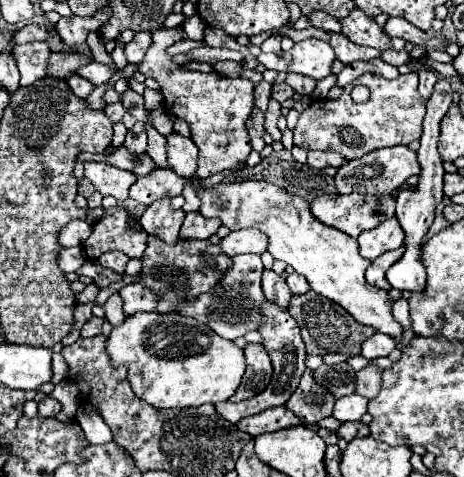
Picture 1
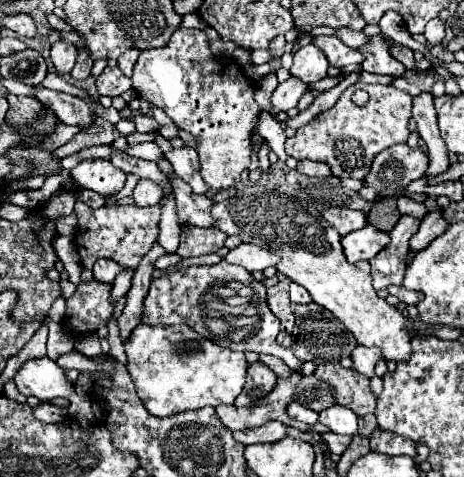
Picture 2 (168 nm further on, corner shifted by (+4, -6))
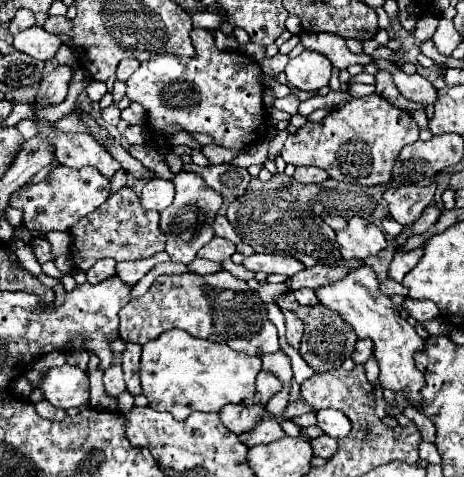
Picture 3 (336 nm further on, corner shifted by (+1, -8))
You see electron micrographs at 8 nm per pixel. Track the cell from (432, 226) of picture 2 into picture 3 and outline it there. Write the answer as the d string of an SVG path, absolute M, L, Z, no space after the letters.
M417 246L415 250L397 250L393 256L393 262L389 266L389 276L395 278L397 282L401 282L403 276L415 268L415 264L421 260L421 256L423 256L423 246Z

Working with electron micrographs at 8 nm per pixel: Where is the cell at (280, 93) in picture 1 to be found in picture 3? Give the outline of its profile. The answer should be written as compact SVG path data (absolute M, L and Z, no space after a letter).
M291 92L289 96L285 98L277 98L269 108L277 108L277 110L283 110L283 112L289 112L289 114L297 114L297 108L299 108L299 98L295 92Z

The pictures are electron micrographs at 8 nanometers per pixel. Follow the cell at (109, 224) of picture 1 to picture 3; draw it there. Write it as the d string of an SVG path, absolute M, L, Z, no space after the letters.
M121 188L119 192L111 194L105 200L105 204L101 204L95 212L77 220L77 224L73 224L71 228L71 236L73 236L71 258L75 268L83 272L87 272L101 258L113 258L117 262L141 260L165 248L165 236L159 228L159 214L143 210L139 198L131 188Z

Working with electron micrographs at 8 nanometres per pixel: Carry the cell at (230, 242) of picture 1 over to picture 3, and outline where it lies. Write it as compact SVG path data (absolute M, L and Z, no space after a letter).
M251 254L243 260L243 266L251 272L283 274L283 276L293 276L305 268L299 260L293 260L291 256L281 256L281 254Z

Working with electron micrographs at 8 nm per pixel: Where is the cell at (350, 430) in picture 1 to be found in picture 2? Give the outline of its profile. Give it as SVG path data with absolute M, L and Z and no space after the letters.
M326 432L326 434L322 434L322 440L326 442L326 446L332 454L342 454L348 448L352 438L350 436L340 436L340 434L334 434L334 432Z

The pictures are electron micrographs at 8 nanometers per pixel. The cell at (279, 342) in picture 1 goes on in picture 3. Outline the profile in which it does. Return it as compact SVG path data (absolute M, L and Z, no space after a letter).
M229 404L221 412L221 422L235 434L243 434L253 430L261 418L265 416L265 406L245 406L245 404Z

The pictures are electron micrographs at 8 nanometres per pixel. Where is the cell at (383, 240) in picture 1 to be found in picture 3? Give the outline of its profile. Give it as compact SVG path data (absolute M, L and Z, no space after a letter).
M349 218L349 228L337 232L337 242L345 260L365 260L387 248L385 234L375 224L363 218Z

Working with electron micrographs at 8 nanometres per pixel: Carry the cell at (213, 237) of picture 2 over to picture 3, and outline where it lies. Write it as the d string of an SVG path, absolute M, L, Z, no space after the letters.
M215 236L209 244L205 244L205 248L201 248L201 252L197 252L197 256L199 256L199 258L205 258L205 260L223 262L223 260L231 258L233 252L235 252L235 244L233 244L233 242Z

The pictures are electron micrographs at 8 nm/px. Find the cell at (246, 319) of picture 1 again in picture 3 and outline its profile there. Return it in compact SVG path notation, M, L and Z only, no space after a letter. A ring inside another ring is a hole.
M219 270L215 274L205 274L205 276L191 274L191 272L171 274L171 276L163 274L163 276L155 278L155 282L151 284L151 288L143 296L133 298L119 312L119 320L121 320L121 324L119 324L119 336L125 342L131 340L131 342L137 342L137 344L145 344L147 340L157 338L165 330L181 328L181 330L187 330L195 338L207 338L207 340L213 340L213 342L225 342L229 348L245 352L245 354L251 354L251 356L263 356L267 352L277 352L279 350L277 328L267 318L265 302L259 300L259 294L253 292L247 282L235 278L227 270ZM223 290L233 290L233 298L227 300L227 306L229 306L227 310L223 310Z

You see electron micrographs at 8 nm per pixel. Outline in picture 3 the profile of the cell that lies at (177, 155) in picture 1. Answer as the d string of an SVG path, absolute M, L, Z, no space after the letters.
M179 172L173 178L175 184L175 200L169 208L161 212L161 230L167 236L167 254L173 262L189 264L197 252L215 236L213 234L213 220L217 210L223 204L223 198L219 192L209 188L205 180L197 172Z

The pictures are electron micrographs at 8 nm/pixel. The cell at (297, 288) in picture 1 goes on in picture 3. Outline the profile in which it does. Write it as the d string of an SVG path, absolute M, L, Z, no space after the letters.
M299 288L299 290L295 292L295 298L297 298L299 304L307 304L307 306L319 304L319 300L317 300L317 296L315 296L315 292L313 292L311 288Z

